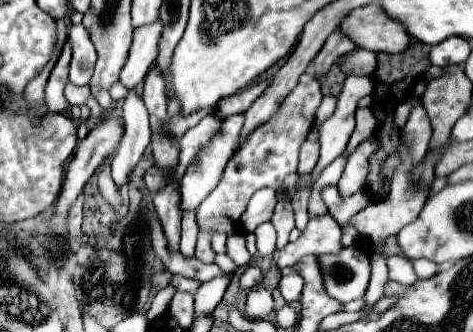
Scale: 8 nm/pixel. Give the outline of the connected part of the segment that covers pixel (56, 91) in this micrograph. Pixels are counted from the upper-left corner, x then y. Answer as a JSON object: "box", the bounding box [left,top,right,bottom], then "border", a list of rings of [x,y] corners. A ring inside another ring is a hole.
{"box":[46,40,70,112],"border":[[[66,40],[62,54],[56,62],[56,66],[50,72],[48,84],[46,84],[46,104],[48,104],[48,112],[64,112],[68,102],[64,98],[64,86],[68,82],[68,66],[70,66],[70,42]]]}

